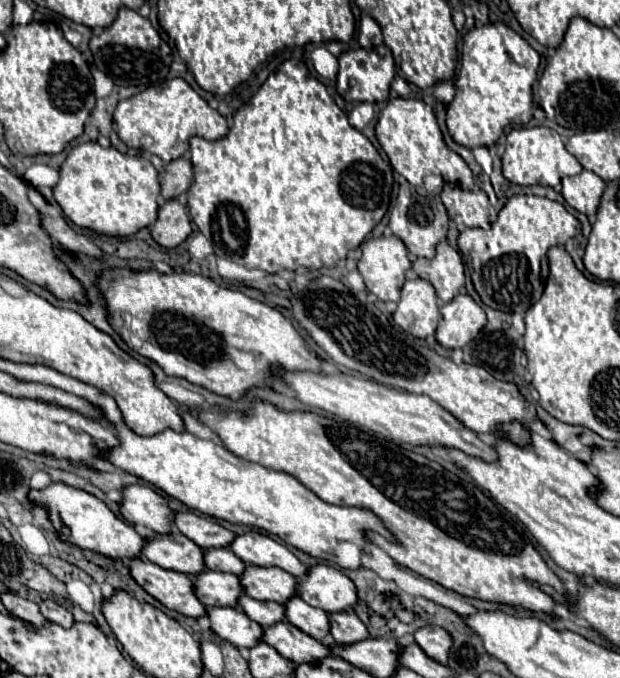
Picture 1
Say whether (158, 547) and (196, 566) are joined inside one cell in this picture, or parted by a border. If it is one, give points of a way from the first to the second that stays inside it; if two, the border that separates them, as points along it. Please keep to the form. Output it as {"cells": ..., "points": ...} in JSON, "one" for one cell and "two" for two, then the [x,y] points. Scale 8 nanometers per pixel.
{"cells":"one","points":[[164,560]]}

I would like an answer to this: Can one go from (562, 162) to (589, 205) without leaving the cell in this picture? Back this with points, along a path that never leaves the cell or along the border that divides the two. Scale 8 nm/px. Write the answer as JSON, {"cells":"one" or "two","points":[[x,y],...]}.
{"cells":"two","points":[[560,191],[561,181],[565,177],[580,174],[580,172],[582,172],[583,169]]}

